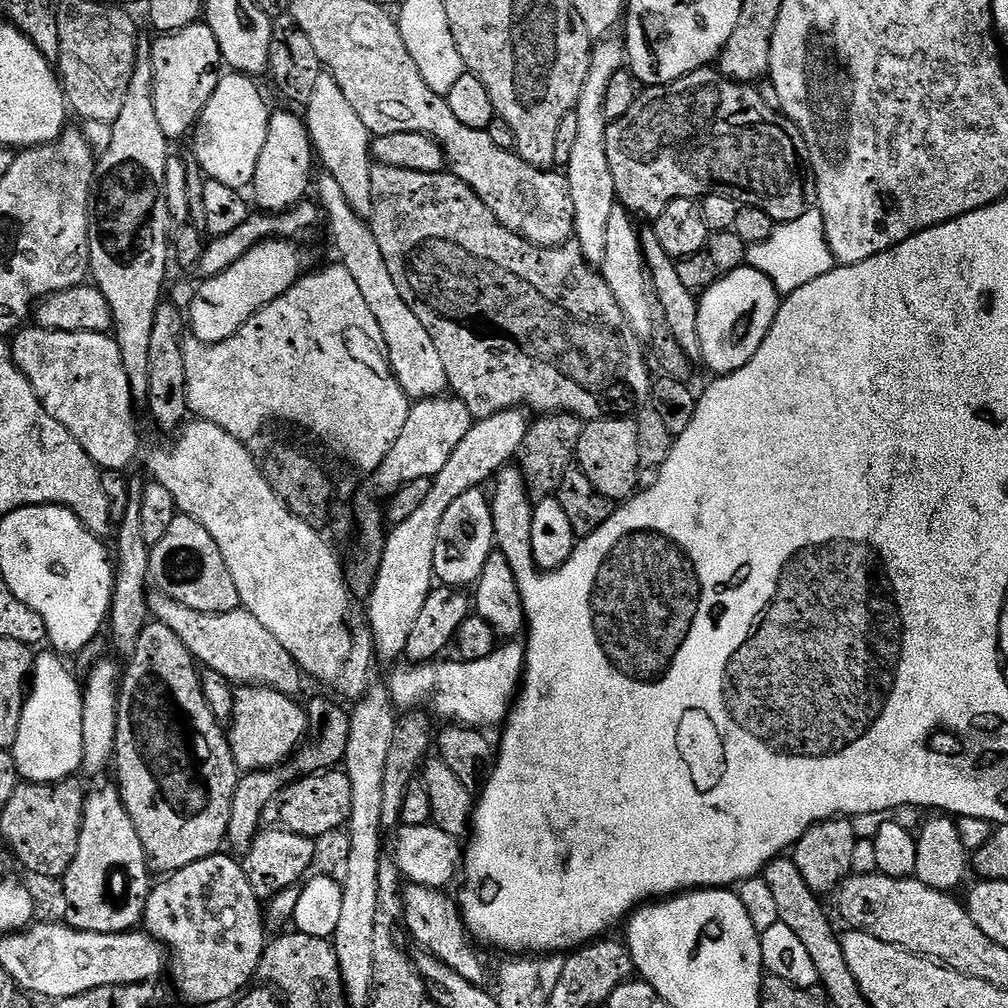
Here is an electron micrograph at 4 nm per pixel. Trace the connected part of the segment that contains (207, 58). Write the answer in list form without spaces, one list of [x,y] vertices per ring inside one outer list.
[[[203,22],[191,24],[177,32],[157,35],[152,40],[152,65],[154,66],[154,110],[158,110],[158,123],[162,126],[162,134],[166,134],[169,141],[176,142],[179,136],[187,137],[195,129],[202,110],[206,110],[206,102],[210,102],[218,86],[222,75],[218,38],[214,38],[214,30],[210,30],[210,26]]]

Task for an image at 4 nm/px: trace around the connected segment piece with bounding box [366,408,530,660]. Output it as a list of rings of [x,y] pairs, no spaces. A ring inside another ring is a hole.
[[[508,408],[504,412],[499,412],[493,416],[488,416],[484,420],[476,420],[472,429],[458,442],[454,454],[450,454],[450,462],[442,466],[442,470],[434,477],[431,477],[426,498],[422,498],[422,506],[406,518],[406,522],[395,525],[387,533],[384,541],[384,550],[380,554],[380,569],[376,572],[376,586],[372,590],[371,596],[367,597],[368,621],[366,627],[372,633],[372,646],[377,657],[384,660],[396,660],[403,657],[408,651],[410,633],[414,631],[414,625],[418,614],[422,611],[422,606],[426,606],[426,598],[432,593],[434,587],[434,542],[438,542],[438,526],[442,526],[442,518],[446,510],[462,494],[469,492],[471,488],[480,488],[484,483],[491,481],[496,473],[503,468],[509,467],[517,455],[522,440],[527,434],[530,425],[529,418],[523,416],[520,408]]]

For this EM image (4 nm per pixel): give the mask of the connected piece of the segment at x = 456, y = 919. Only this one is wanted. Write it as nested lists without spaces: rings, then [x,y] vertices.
[[[411,882],[404,884],[404,918],[403,925],[408,926],[408,932],[420,943],[423,951],[429,952],[434,958],[446,962],[450,970],[462,974],[466,982],[483,985],[488,976],[488,968],[484,960],[472,949],[473,937],[464,925],[464,918],[460,915],[460,906],[441,889],[427,888],[421,884]]]

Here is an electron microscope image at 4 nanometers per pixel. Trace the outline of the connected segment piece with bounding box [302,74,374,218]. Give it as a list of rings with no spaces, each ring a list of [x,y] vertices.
[[[322,74],[314,86],[314,94],[310,94],[310,102],[306,106],[302,119],[308,126],[308,133],[312,139],[312,151],[325,173],[338,181],[346,194],[346,202],[359,216],[371,217],[372,191],[370,190],[370,174],[374,167],[372,159],[373,135],[368,131],[366,122],[358,118],[354,106],[350,106],[346,94],[342,94],[342,86],[334,82],[334,78]]]

